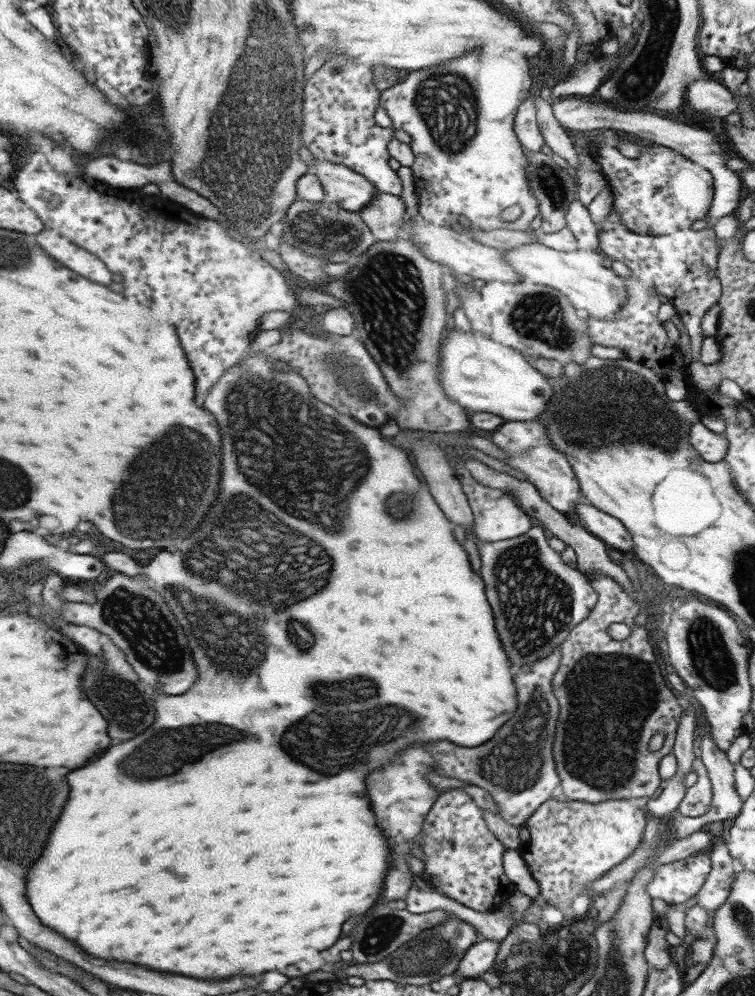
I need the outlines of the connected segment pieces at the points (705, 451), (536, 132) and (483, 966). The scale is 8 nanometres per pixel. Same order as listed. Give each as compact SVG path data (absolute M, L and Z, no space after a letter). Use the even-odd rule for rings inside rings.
M701 420L690 424L688 435L690 445L708 462L722 461L726 452L728 452L726 435L712 432Z
M531 96L520 103L513 124L518 140L526 151L538 152L545 145L544 137L537 124L535 100Z
M481 937L468 948L460 961L458 976L463 979L476 979L494 967L497 950L502 942L494 942Z

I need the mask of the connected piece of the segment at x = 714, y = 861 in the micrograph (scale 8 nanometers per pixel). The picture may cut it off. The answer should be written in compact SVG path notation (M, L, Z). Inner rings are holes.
M718 839L706 853L710 857L710 872L691 902L703 906L709 913L726 902L737 873L733 868L734 858L724 840Z

